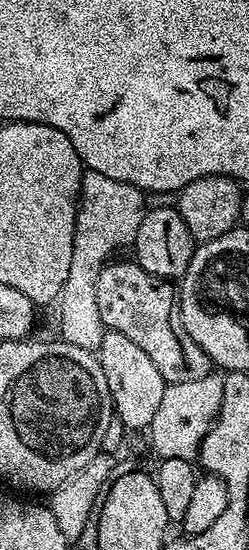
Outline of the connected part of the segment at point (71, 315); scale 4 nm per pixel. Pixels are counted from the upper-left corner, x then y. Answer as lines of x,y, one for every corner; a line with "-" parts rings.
93,169
81,176
70,271
54,305
54,309
60,312
59,340
74,343
74,347
82,347
82,351
96,353
99,350
106,330
102,315
98,315
98,275
115,249
123,245
131,246
135,242
138,227
146,212
144,196
138,187
130,183
118,183
118,179
110,179
107,175
98,175
98,171

